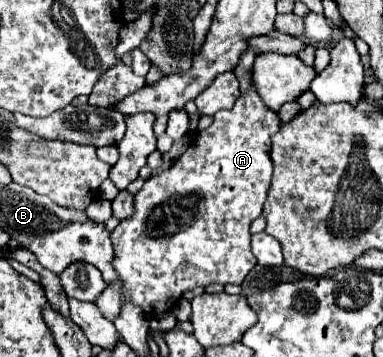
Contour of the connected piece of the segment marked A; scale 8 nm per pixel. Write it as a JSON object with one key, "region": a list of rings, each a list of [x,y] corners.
{"region":[[[253,79],[249,89],[235,101],[235,107],[215,113],[213,119],[215,121],[205,131],[197,133],[195,141],[173,163],[171,169],[145,181],[143,189],[135,195],[135,213],[115,227],[111,239],[117,259],[113,265],[121,275],[121,285],[107,285],[107,289],[97,299],[99,311],[109,321],[117,317],[121,295],[133,299],[133,303],[137,303],[147,317],[157,317],[159,313],[169,311],[185,291],[193,287],[207,287],[211,283],[241,285],[247,273],[255,267],[257,261],[251,255],[249,225],[261,215],[267,191],[271,187],[271,135],[281,129],[281,121],[277,113],[269,111],[269,107],[261,103]]]}

